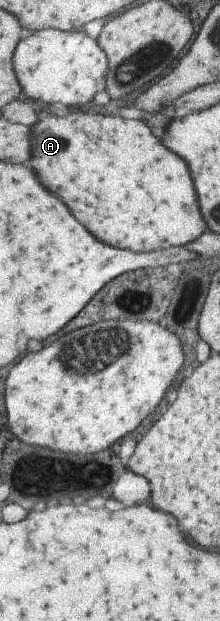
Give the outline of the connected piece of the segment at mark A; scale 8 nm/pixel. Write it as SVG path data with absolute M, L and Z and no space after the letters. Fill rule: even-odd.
M70 108L66 114L41 115L30 130L30 170L40 178L46 190L60 198L70 214L86 226L100 242L136 253L186 246L204 230L198 212L194 188L186 164L150 134L144 123L124 120L119 115L87 114Z

